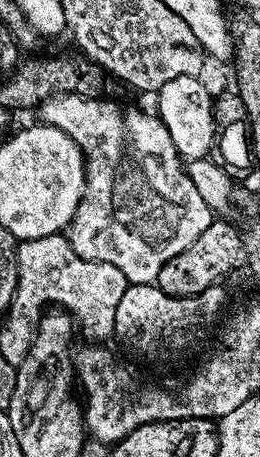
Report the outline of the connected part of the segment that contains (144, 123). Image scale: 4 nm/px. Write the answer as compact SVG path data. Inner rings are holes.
M55 94L37 107L41 122L71 137L80 146L86 162L84 192L77 204L76 214L65 229L65 237L77 256L121 268L128 283L151 284L166 262L173 260L177 252L185 252L185 248L189 248L189 244L193 244L193 240L209 228L213 213L184 170L184 159L180 157L169 128L161 118L154 113L148 114L143 108L137 108L135 116L135 108L114 106L103 101L102 97ZM127 116L131 118L131 124ZM127 132L133 132L133 140L137 138L133 146L127 144ZM127 180L129 184L133 182L135 190L141 194L135 208L161 208L161 212L163 208L169 208L169 226L137 226L137 230L133 228L129 234L113 222L119 220L119 216L113 214L117 206L109 208L109 194L115 194L117 198L119 192L125 190Z

